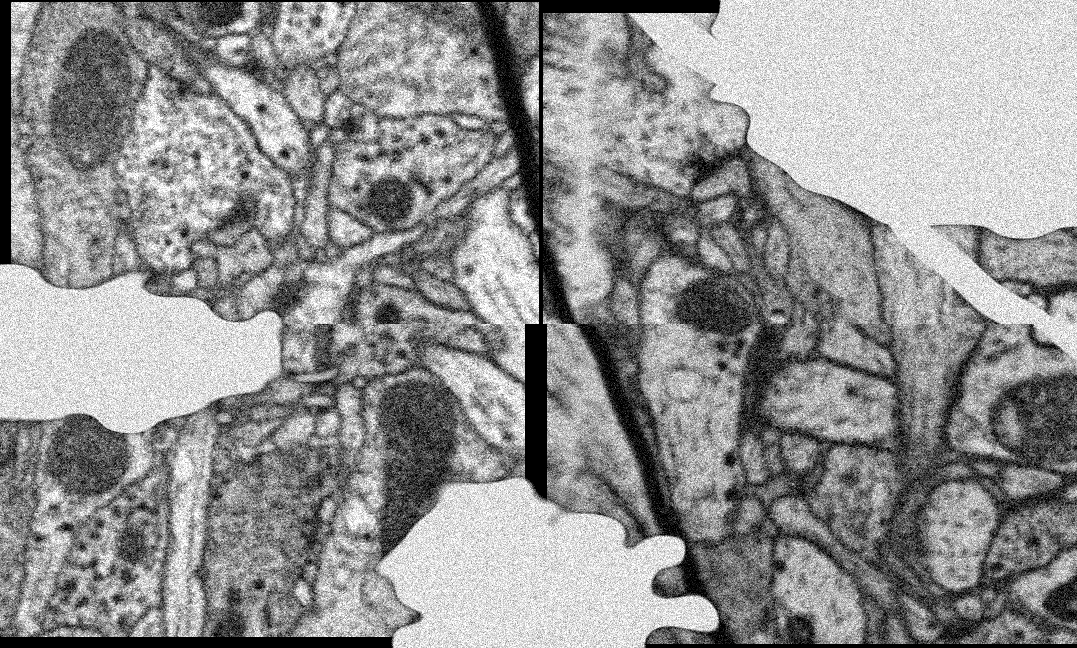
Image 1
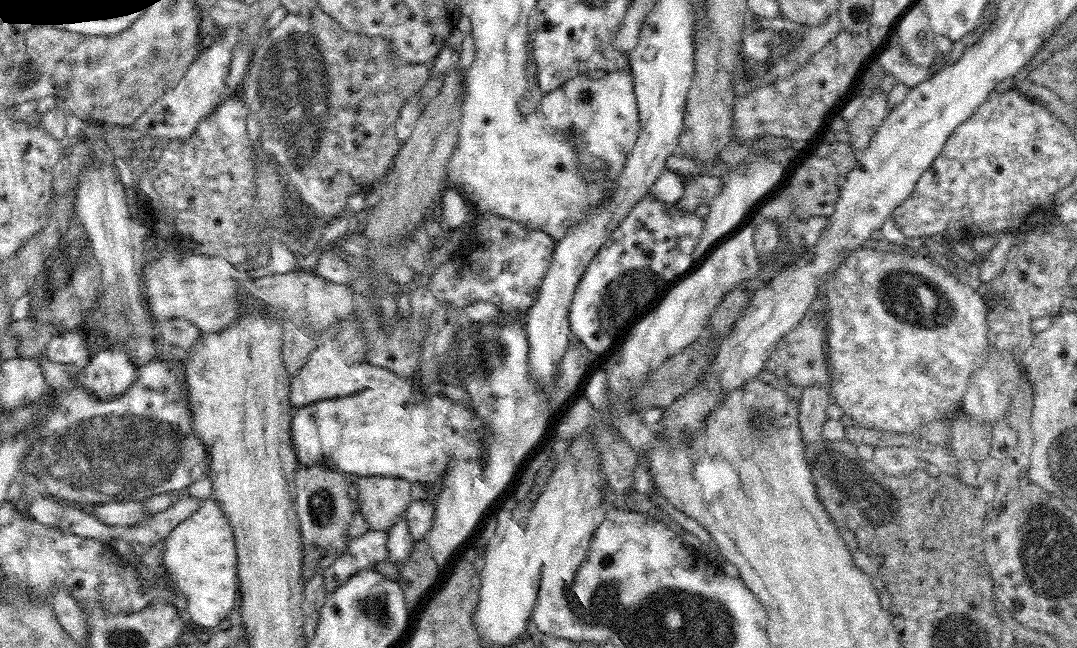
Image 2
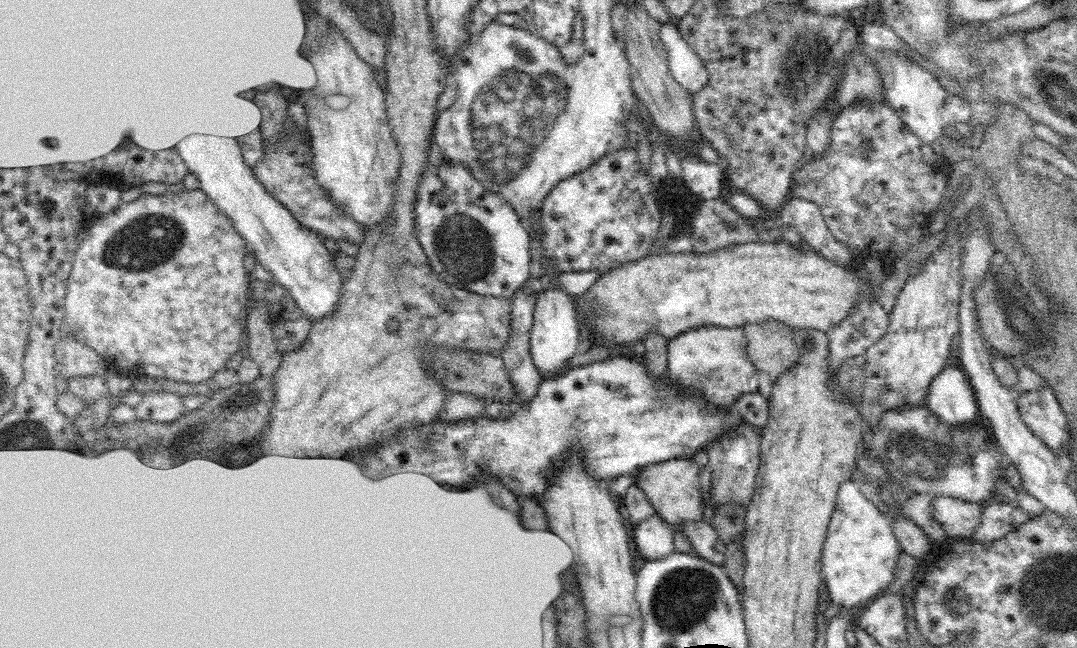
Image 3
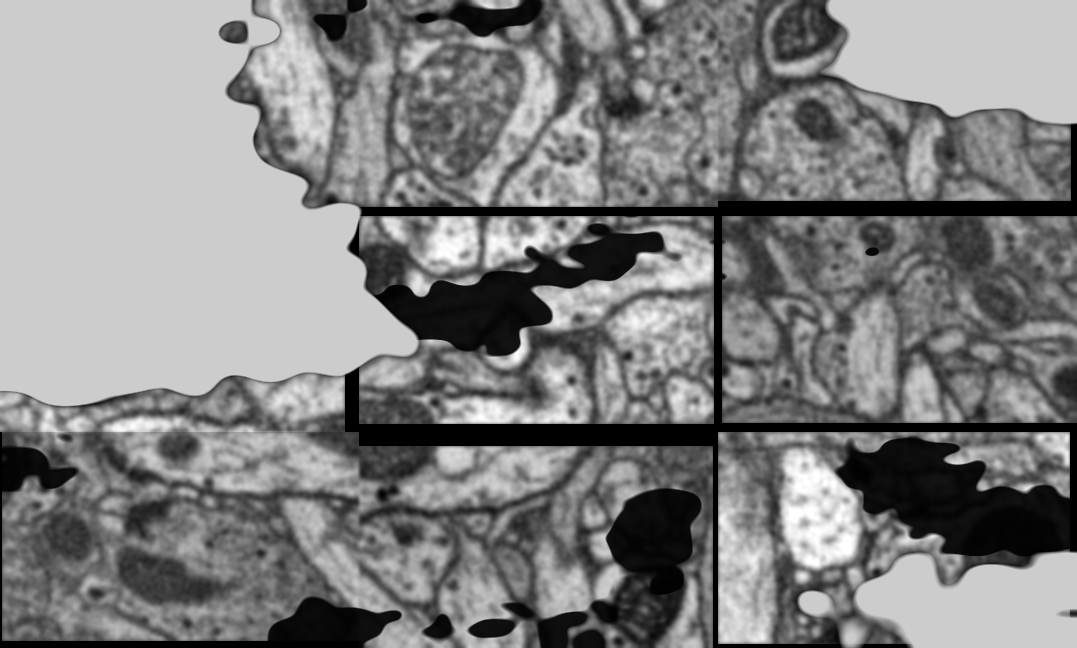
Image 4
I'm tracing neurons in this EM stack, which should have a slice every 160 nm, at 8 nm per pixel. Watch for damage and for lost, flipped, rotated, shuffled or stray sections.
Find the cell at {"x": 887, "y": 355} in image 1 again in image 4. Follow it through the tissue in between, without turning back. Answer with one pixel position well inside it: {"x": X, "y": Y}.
{"x": 657, "y": 334}

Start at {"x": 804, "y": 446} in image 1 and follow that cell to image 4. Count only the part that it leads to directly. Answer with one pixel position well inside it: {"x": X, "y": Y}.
{"x": 628, "y": 488}

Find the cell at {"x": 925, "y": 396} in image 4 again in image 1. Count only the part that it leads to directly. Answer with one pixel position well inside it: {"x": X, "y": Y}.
{"x": 1071, "y": 314}

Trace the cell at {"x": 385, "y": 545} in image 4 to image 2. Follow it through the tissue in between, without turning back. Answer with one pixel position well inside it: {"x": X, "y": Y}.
{"x": 638, "y": 604}

